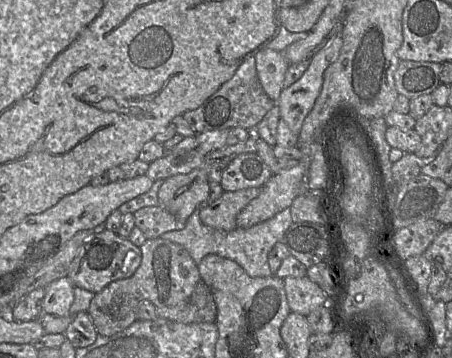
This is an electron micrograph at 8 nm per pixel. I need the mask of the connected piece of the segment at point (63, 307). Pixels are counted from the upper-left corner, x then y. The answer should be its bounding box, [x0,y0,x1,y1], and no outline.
[42,276,74,316]

